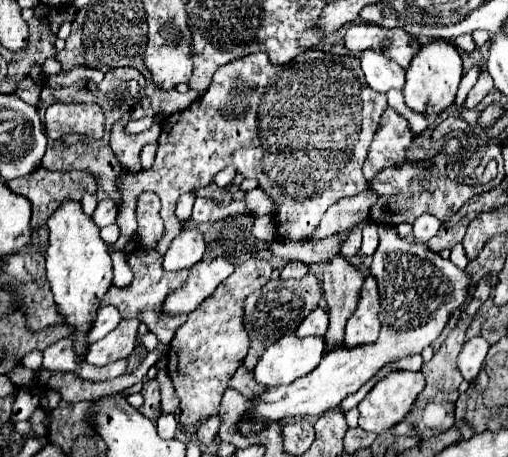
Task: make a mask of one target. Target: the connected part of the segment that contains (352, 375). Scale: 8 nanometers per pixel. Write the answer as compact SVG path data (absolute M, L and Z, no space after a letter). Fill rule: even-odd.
M379 225L379 247L373 253L371 275L379 283L381 295L381 333L375 343L353 347L353 349L333 349L325 353L321 365L313 369L313 373L299 377L289 385L271 387L267 393L255 397L253 409L241 421L241 433L261 431L263 421L281 421L285 417L301 417L301 415L319 415L329 409L339 407L339 403L359 391L379 369L385 365L421 353L429 347L447 325L453 311L463 305L469 295L471 277L455 267L449 259L441 259L437 253L429 251L425 245L417 245L409 239L401 239L393 225ZM419 279L419 293L417 293Z

